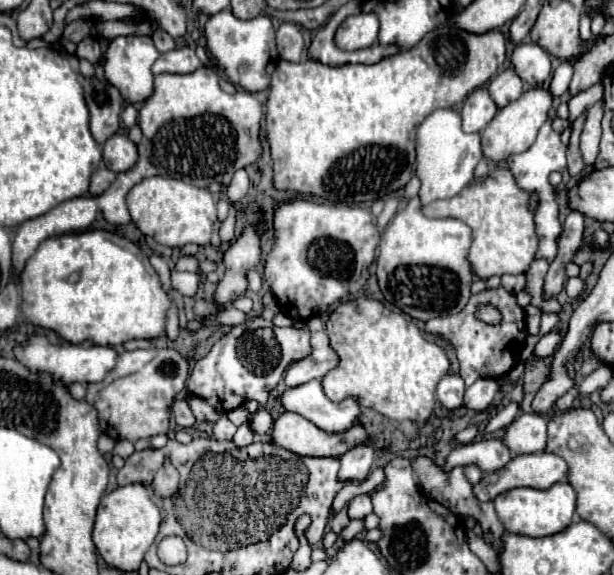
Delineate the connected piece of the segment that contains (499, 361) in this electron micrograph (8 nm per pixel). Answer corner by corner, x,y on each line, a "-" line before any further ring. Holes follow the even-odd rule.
503,287
485,289
485,291
477,293
477,295
471,295
467,307
461,313
431,319
431,321
427,321
425,329
429,333
443,335
445,339
449,339
453,343
453,347
457,351
459,365
461,365
461,377
463,377
467,387
473,385
479,377
487,377
487,379
505,377
515,367
517,359
521,357
521,349
523,349
525,337
527,337
525,309
519,307
515,295
505,291
-
479,303
491,303
491,305
499,307
501,313
503,313
503,321
499,325
485,325
483,321
477,321
475,319
475,307

